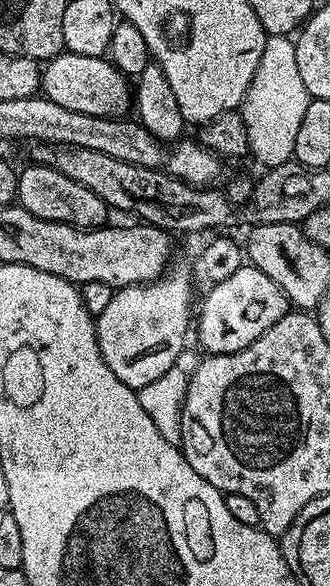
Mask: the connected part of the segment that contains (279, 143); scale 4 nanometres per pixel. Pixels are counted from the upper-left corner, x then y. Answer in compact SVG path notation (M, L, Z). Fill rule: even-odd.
M267 35L260 65L248 85L248 93L242 99L241 112L244 129L248 129L250 155L263 168L284 165L294 158L296 132L308 110L311 96L304 87L296 65L295 40L290 35Z

